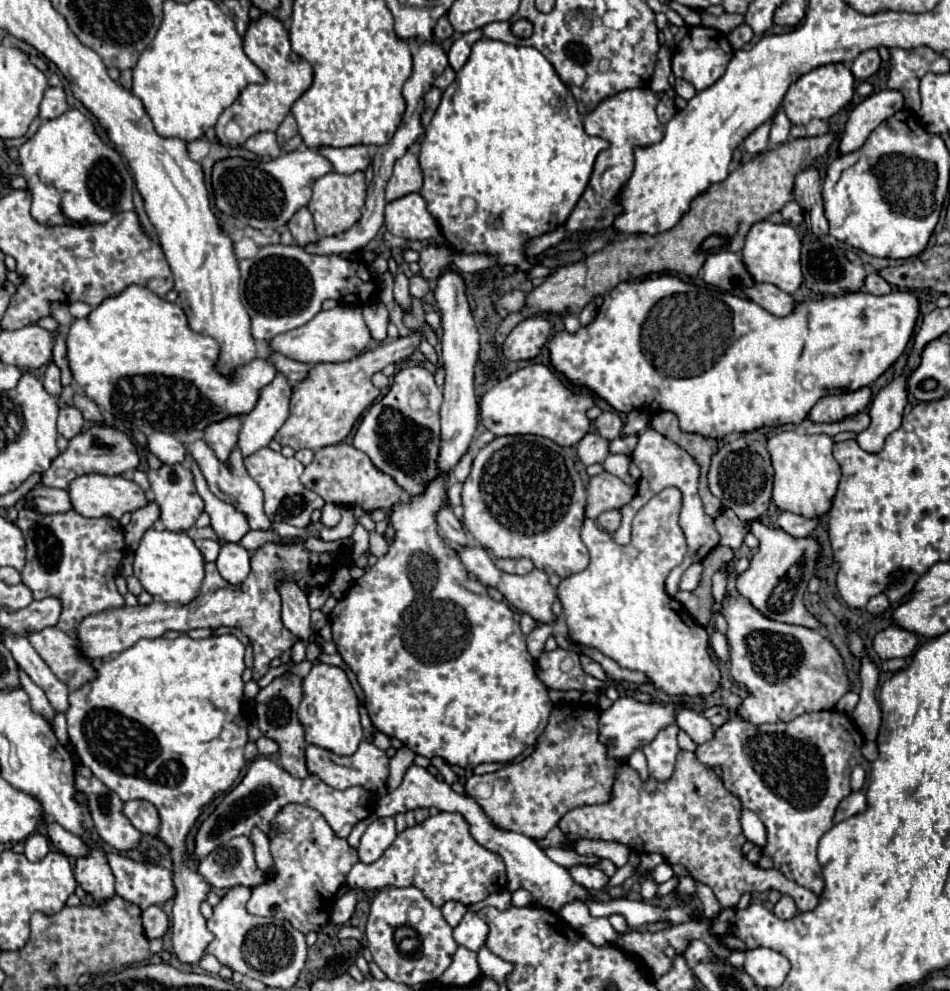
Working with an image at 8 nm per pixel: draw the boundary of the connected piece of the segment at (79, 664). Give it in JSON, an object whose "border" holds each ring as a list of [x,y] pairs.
{"border":[[[47,627],[43,631],[29,633],[27,639],[63,683],[77,689],[81,687],[81,683],[93,679],[95,675],[93,665],[81,659],[77,639],[71,637],[69,633],[63,633],[55,627]]]}

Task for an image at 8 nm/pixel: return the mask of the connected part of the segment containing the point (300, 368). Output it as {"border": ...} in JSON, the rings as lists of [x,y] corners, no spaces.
{"border":[[[273,353],[273,355],[269,355],[269,359],[273,361],[277,373],[283,373],[291,384],[299,383],[299,381],[309,377],[311,365],[307,365],[307,363],[293,361],[289,357],[283,357],[281,353]]]}

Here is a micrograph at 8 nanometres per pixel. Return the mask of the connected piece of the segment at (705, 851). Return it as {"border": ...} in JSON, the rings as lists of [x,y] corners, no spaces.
{"border":[[[679,751],[675,773],[667,781],[657,781],[655,777],[643,781],[633,767],[619,765],[611,799],[601,805],[571,809],[559,821],[559,829],[573,841],[617,841],[639,855],[659,853],[669,865],[683,865],[695,881],[711,887],[723,909],[735,907],[743,893],[777,889],[783,895],[791,895],[799,911],[813,911],[819,905],[819,897],[813,891],[785,879],[777,869],[761,869],[743,857],[741,847],[747,839],[741,831],[739,815],[739,799],[723,787],[717,775],[695,753]]]}

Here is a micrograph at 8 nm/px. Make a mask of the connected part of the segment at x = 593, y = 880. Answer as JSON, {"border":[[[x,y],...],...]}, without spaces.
{"border":[[[573,865],[569,869],[569,875],[575,883],[579,883],[585,889],[601,889],[609,881],[609,877],[593,865]]]}

